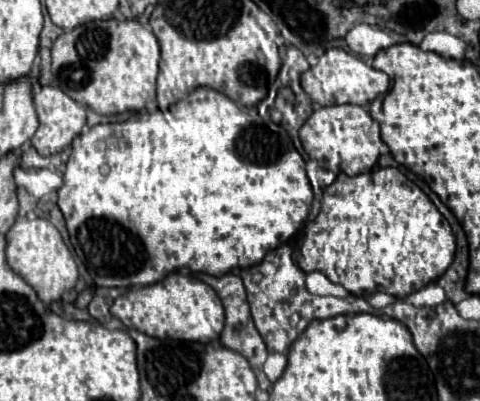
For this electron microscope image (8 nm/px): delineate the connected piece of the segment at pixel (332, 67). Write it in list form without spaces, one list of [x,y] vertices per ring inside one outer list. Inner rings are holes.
[[[329,48],[319,58],[317,66],[313,66],[305,74],[301,74],[301,86],[307,92],[307,96],[319,106],[333,106],[333,104],[365,106],[367,102],[375,100],[379,94],[389,90],[389,76],[385,72],[379,72],[379,70],[367,66],[363,60],[359,60],[357,56],[353,56],[341,48]]]

